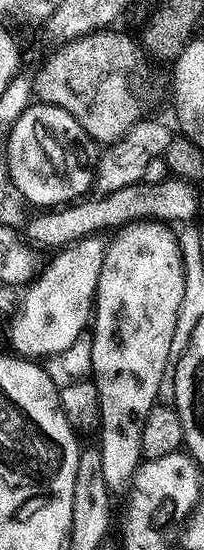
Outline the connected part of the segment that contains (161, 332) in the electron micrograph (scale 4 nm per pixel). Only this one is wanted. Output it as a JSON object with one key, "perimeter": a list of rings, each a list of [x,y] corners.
{"perimeter":[[[145,221],[120,230],[112,243],[106,244],[103,252],[103,264],[101,265],[101,277],[97,281],[97,289],[95,290],[95,301],[93,304],[93,330],[90,332],[91,340],[91,375],[97,385],[97,393],[99,394],[99,417],[98,426],[100,429],[100,439],[97,440],[97,446],[101,453],[102,472],[105,475],[110,490],[117,493],[122,487],[125,489],[132,486],[135,478],[135,470],[139,468],[143,459],[143,450],[141,449],[141,429],[145,429],[145,417],[149,417],[149,409],[153,409],[157,405],[155,399],[159,395],[159,390],[163,387],[163,374],[168,374],[169,364],[172,362],[169,357],[169,349],[173,341],[173,329],[177,329],[177,313],[181,309],[181,297],[185,297],[185,269],[181,261],[181,249],[176,232],[170,226],[154,221]]]}

